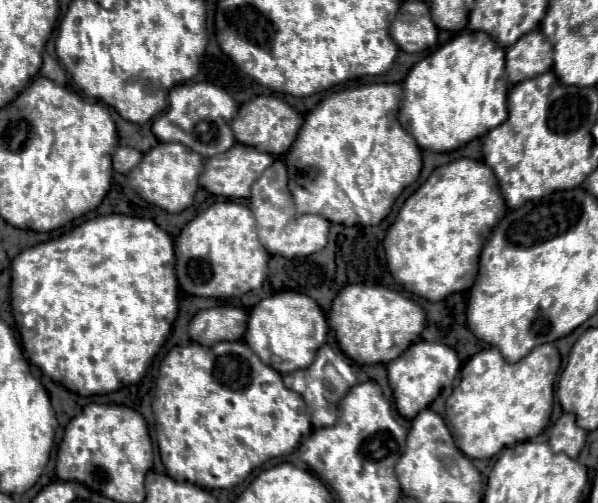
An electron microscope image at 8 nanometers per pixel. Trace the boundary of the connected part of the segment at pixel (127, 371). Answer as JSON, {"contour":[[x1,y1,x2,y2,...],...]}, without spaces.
{"contour":[[100,215,100,217,88,219,86,223,76,226,70,232,65,232,58,238,40,243,40,245,30,247,30,249,24,249,24,251,22,251,18,257,14,257,14,261,12,261,12,285,10,285,10,297,12,297,12,315,14,315,14,319,16,319,16,327,18,327,18,331,20,331,22,345,24,345,24,351,28,353,28,359,30,359,36,367,40,367,42,373,48,375,54,383,58,383,58,385,62,385,62,387,66,387,68,391,74,391,74,393,78,393,78,395,102,395,102,393,114,393,114,391,118,391,120,387,126,387,126,385,134,385,134,383,138,383,138,381,144,377,144,373,146,373,150,361,152,361,154,355,160,351,160,347,164,345,166,337,170,335,170,331,172,331,172,323,174,323,174,319,177,317,179,285,176,273,174,273,174,262,175,250,173,238,168,235,166,231,162,231,152,219,140,219,140,217,130,217,130,215]]}

